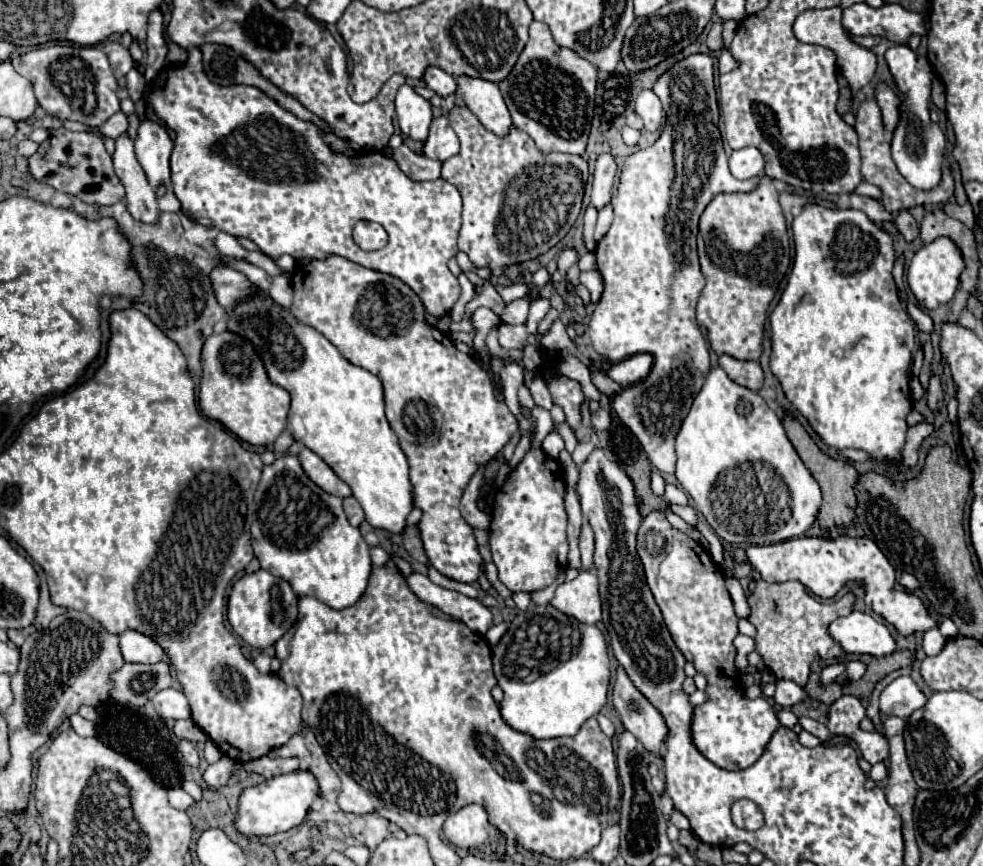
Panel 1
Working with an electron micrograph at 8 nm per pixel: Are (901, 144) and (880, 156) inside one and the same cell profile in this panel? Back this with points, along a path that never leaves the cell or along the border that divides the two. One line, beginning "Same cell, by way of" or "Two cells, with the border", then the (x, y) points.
Two cells, with the border (889, 133), (892, 160), (896, 164), (898, 172), (914, 188), (928, 191), (938, 186), (941, 180), (941, 165), (943, 164), (943, 157), (945, 157)

